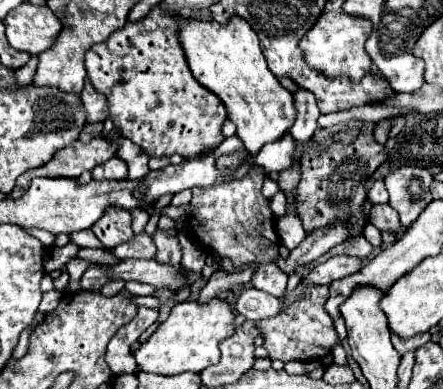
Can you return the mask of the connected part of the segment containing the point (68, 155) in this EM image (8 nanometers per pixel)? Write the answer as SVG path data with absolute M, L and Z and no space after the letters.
M94 137L90 143L74 141L70 147L58 150L50 163L34 169L32 179L34 177L52 177L52 179L80 177L84 171L92 171L96 165L112 159L116 151L118 145L102 137Z

